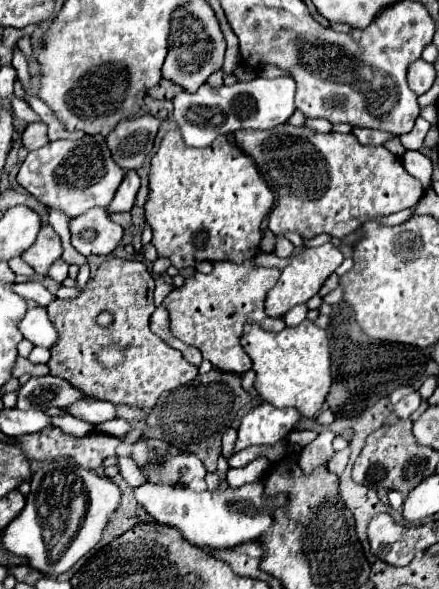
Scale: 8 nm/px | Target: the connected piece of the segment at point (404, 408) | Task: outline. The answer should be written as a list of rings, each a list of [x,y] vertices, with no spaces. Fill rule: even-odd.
[[[411,392],[409,396],[401,398],[401,400],[395,404],[395,414],[397,414],[399,418],[407,418],[407,416],[411,416],[411,412],[415,412],[415,410],[419,408],[419,404],[421,404],[419,392]]]

